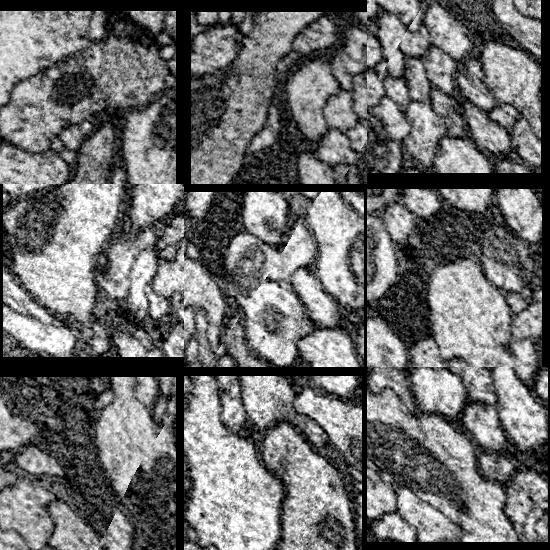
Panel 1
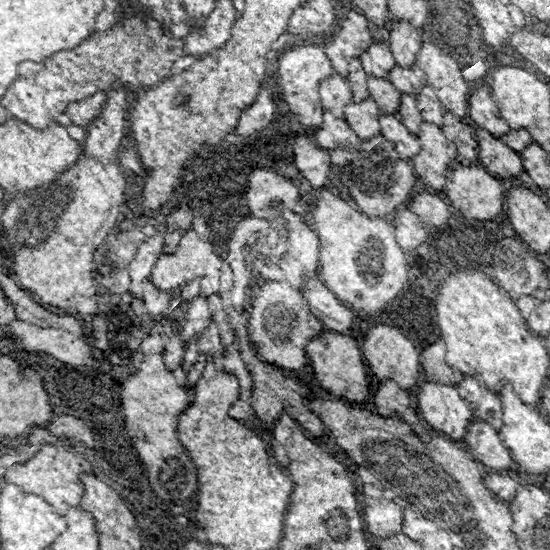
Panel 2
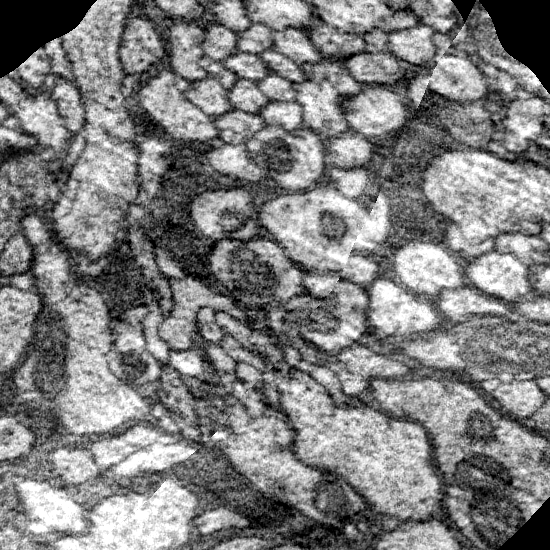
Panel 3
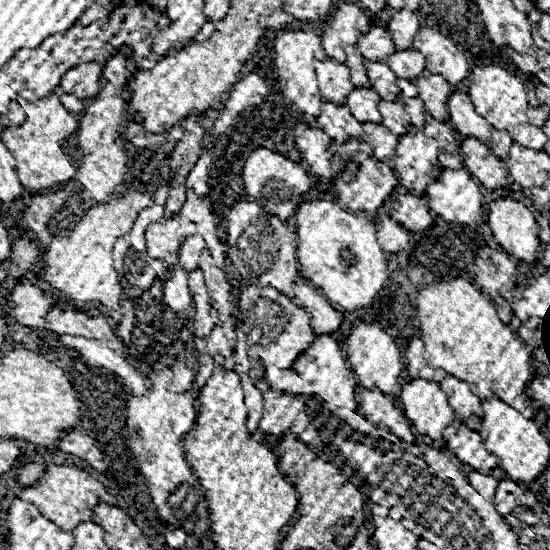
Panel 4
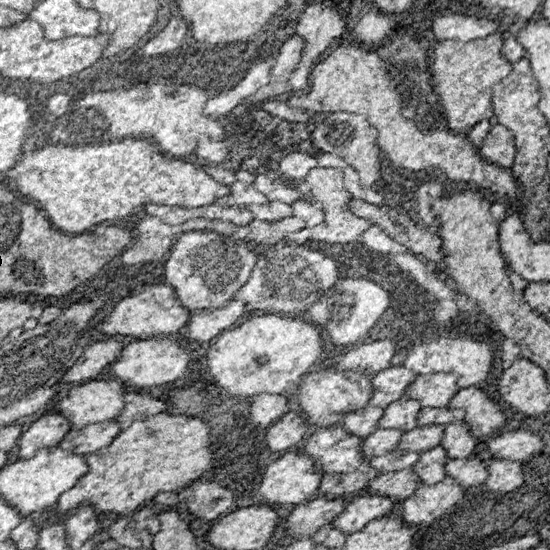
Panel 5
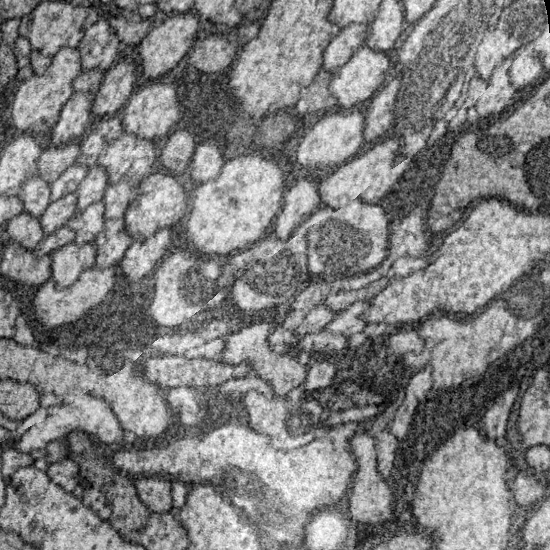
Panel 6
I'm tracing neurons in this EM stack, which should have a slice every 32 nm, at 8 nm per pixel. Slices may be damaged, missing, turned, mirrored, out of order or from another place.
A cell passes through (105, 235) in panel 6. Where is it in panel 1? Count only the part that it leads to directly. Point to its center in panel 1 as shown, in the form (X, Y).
(335, 148)

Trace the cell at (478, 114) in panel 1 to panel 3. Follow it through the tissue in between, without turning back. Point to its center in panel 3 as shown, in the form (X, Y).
(370, 68)

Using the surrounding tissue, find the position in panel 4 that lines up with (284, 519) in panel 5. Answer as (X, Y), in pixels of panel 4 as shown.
(495, 195)

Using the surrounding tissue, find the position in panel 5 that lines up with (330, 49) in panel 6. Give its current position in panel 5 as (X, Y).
(101, 443)

